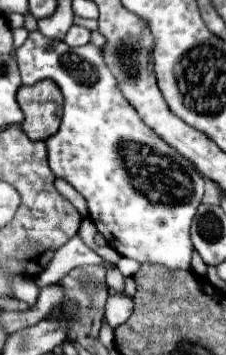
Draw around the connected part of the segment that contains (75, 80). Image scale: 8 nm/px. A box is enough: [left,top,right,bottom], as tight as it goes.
[16,31,204,269]

